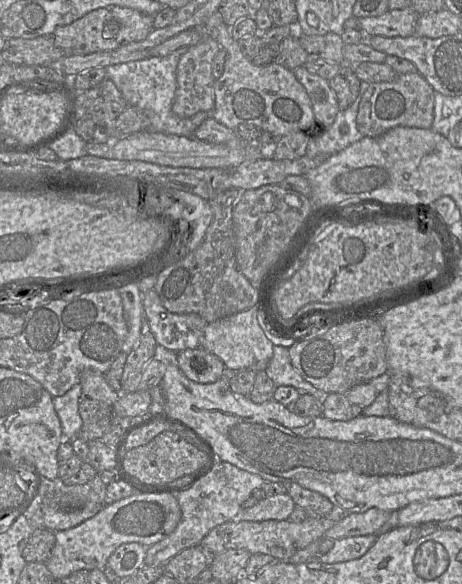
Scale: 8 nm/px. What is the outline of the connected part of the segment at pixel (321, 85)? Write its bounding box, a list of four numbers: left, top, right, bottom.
[293,66,339,128]

